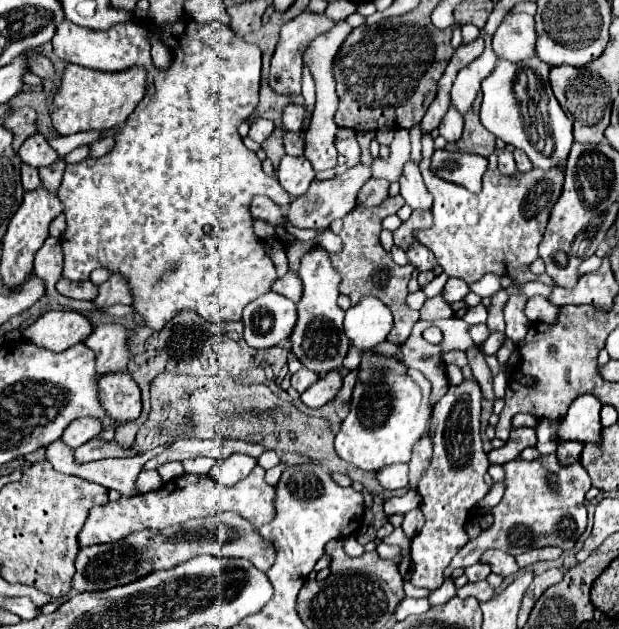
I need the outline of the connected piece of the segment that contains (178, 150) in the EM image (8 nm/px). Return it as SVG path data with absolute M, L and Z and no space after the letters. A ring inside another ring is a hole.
M179 18L177 22L167 22L165 24L155 24L155 22L143 22L143 20L133 20L133 22L121 22L111 26L109 30L89 30L81 26L73 26L73 22L63 20L57 26L57 32L53 36L53 50L59 58L67 60L73 58L75 64L91 68L91 70L101 70L101 72L119 72L119 70L129 70L133 66L143 66L147 72L147 88L143 100L137 104L137 108L127 116L123 128L117 134L117 142L111 152L97 160L81 160L77 164L67 164L59 188L59 198L63 204L63 212L67 216L67 228L61 236L61 246L65 254L65 264L63 264L63 278L67 280L87 280L89 272L95 268L107 268L111 274L119 272L127 278L131 290L133 290L133 310L143 318L143 324L149 326L151 330L161 330L179 310L195 310L199 316L203 316L209 322L233 322L241 320L243 308L253 302L255 298L263 296L265 292L271 290L271 284L277 280L275 266L271 258L265 252L265 244L261 238L255 236L253 232L253 216L249 212L251 200L255 196L269 196L278 206L282 207L291 202L291 196L281 188L279 180L275 176L267 176L261 168L261 160L255 156L255 152L247 150L241 136L237 134L237 128L243 120L251 116L259 102L259 82L261 82L261 50L255 44L245 42L243 38L235 36L225 24L221 22L211 22L211 24L201 24L193 18ZM157 36L169 50L171 50L171 64L169 68L161 70L153 64L151 60L151 38ZM205 226L211 226L211 232L205 234Z

